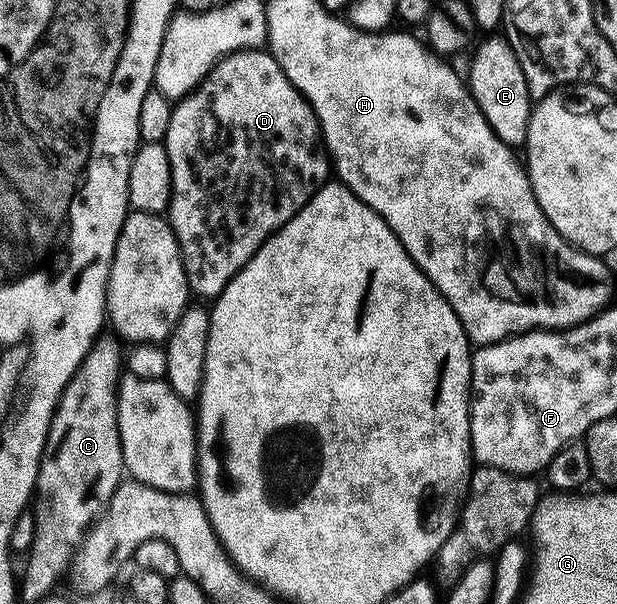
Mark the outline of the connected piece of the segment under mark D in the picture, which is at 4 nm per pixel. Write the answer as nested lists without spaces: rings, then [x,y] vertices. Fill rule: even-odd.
[[[266,49],[234,51],[230,55],[225,55],[190,94],[173,104],[173,109],[172,121],[168,125],[168,133],[164,140],[172,169],[168,222],[180,245],[182,264],[190,282],[191,292],[195,296],[203,295],[207,301],[210,301],[226,288],[228,281],[232,281],[232,277],[236,277],[236,273],[240,273],[240,269],[244,269],[244,265],[248,265],[248,261],[258,252],[260,245],[264,245],[264,241],[268,241],[268,237],[272,237],[283,225],[292,221],[292,217],[296,217],[296,213],[300,213],[300,209],[304,209],[307,201],[322,188],[323,183],[327,182],[328,155],[324,150],[318,118],[311,109],[310,102],[294,88],[292,81],[288,81],[284,69],[280,69],[278,62]]]

